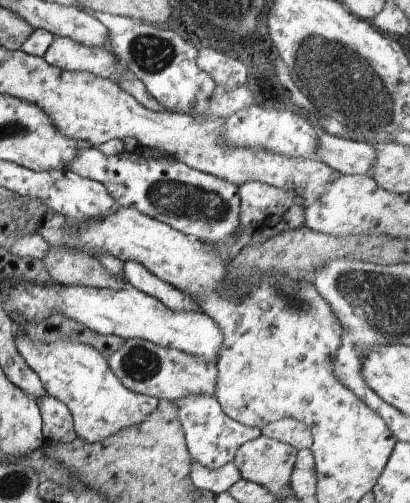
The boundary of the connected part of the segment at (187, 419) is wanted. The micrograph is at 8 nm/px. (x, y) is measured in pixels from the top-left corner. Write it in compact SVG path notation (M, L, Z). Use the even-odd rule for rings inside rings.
M190 395L178 402L179 422L184 430L187 450L194 462L217 470L233 462L237 449L247 441L261 435L261 429L242 425L226 415L216 397Z

